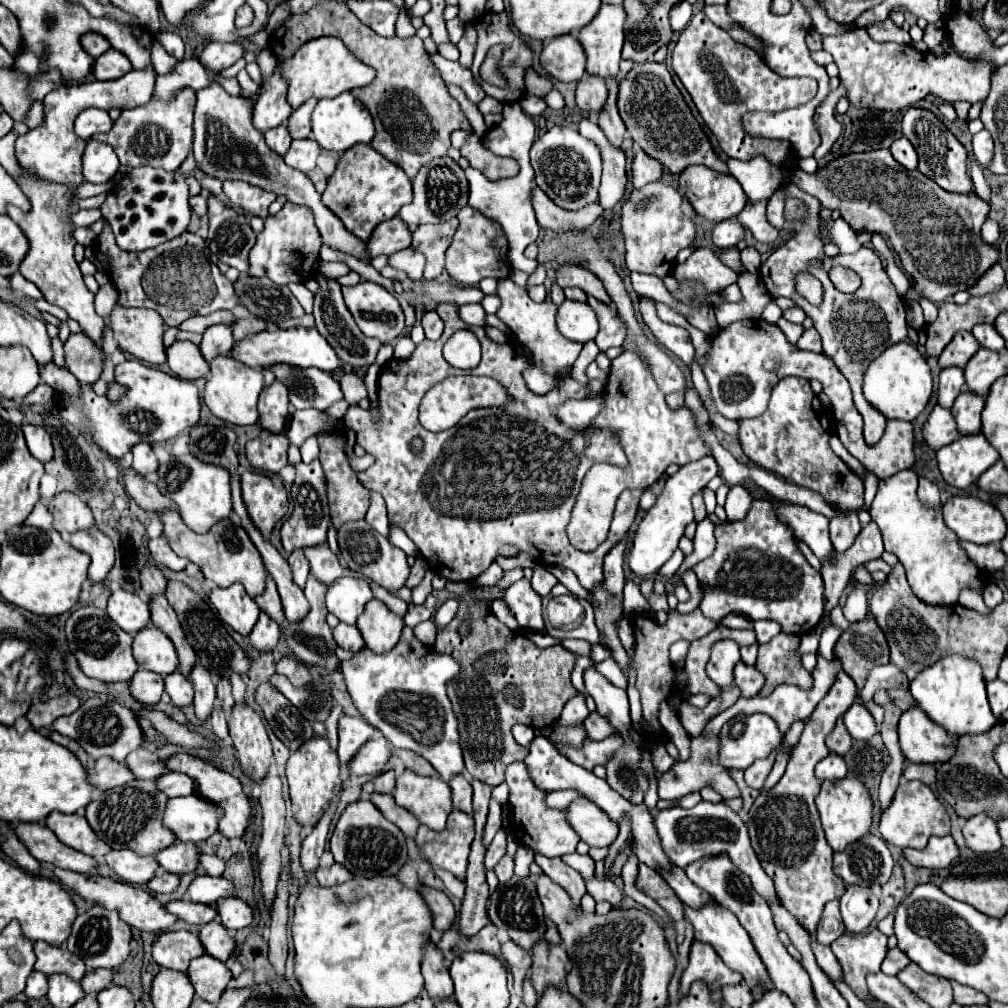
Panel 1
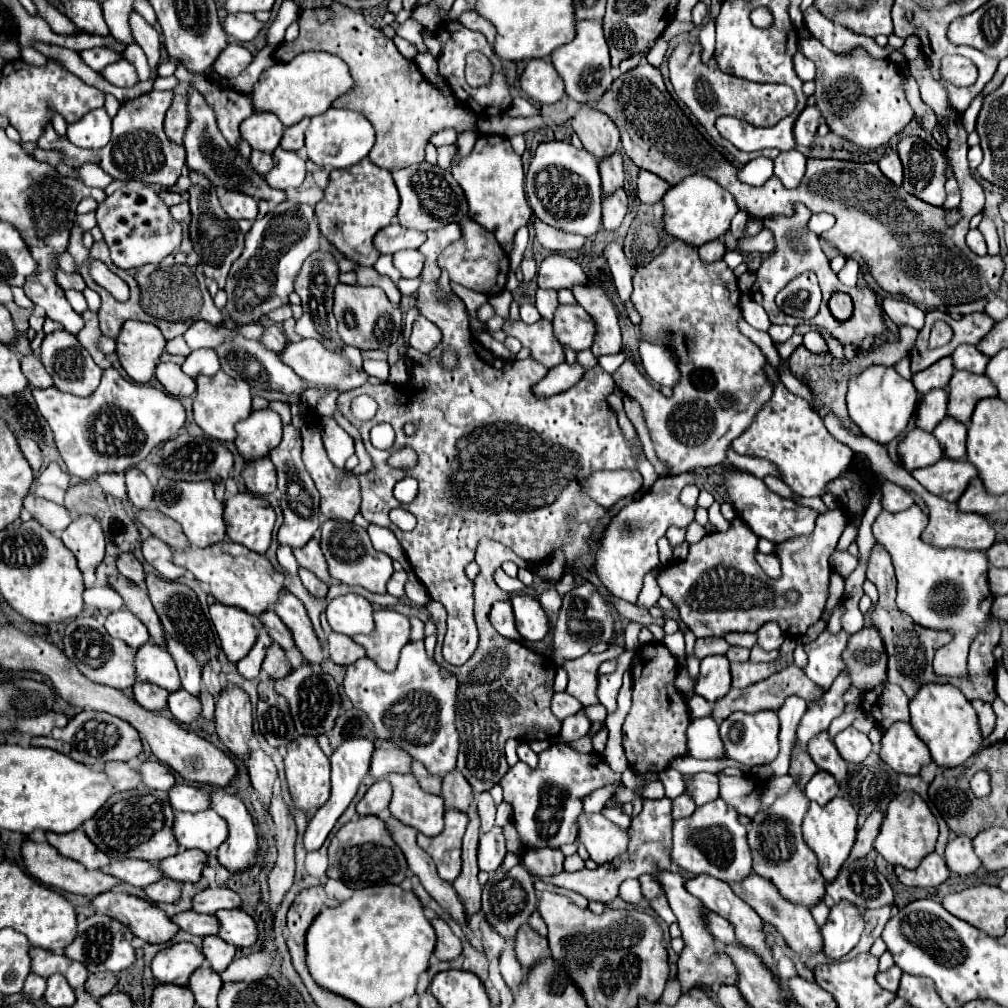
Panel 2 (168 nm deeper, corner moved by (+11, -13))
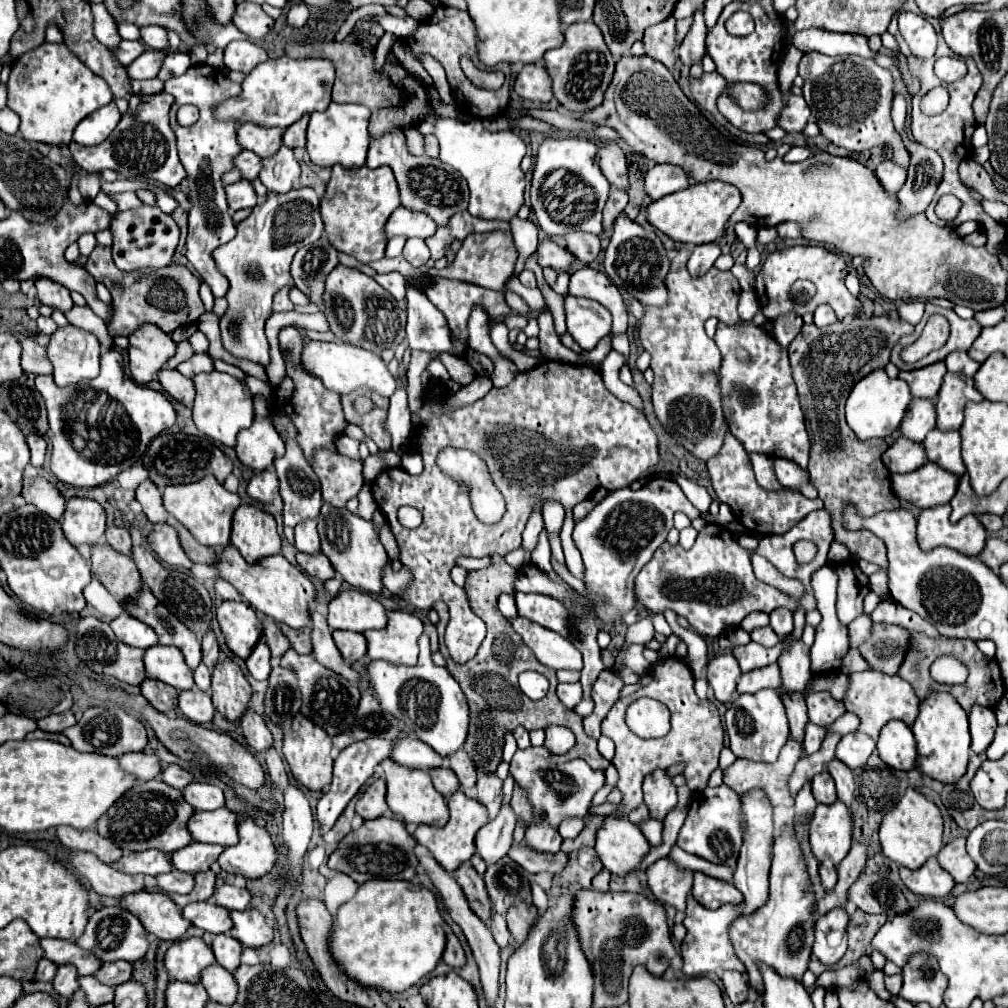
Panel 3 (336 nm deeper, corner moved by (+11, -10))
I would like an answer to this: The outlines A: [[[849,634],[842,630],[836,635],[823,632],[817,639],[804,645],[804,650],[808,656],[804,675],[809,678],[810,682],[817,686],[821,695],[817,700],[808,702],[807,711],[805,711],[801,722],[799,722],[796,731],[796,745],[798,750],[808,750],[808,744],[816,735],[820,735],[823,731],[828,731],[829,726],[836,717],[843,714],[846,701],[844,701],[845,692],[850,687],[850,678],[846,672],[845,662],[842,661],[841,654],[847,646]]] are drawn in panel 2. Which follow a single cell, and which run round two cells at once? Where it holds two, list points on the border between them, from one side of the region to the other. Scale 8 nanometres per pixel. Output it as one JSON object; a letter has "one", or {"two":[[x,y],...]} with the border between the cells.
{"A":{"two":[[845,670],[832,681],[826,691],[821,693]]}}

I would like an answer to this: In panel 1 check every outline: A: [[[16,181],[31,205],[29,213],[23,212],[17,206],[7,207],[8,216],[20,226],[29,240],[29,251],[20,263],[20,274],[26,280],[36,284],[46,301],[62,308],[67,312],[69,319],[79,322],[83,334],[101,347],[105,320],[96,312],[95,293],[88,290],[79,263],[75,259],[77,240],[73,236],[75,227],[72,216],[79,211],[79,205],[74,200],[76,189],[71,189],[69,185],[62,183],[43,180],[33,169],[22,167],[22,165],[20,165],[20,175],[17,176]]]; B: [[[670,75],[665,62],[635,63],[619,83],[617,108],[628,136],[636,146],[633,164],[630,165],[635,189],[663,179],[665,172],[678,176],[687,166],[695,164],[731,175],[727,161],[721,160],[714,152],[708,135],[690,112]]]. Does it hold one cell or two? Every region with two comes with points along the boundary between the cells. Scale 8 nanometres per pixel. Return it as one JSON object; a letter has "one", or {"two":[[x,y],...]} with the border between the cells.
{"A":"one","B":{"two":[[636,148],[640,148],[653,157],[666,171]]}}

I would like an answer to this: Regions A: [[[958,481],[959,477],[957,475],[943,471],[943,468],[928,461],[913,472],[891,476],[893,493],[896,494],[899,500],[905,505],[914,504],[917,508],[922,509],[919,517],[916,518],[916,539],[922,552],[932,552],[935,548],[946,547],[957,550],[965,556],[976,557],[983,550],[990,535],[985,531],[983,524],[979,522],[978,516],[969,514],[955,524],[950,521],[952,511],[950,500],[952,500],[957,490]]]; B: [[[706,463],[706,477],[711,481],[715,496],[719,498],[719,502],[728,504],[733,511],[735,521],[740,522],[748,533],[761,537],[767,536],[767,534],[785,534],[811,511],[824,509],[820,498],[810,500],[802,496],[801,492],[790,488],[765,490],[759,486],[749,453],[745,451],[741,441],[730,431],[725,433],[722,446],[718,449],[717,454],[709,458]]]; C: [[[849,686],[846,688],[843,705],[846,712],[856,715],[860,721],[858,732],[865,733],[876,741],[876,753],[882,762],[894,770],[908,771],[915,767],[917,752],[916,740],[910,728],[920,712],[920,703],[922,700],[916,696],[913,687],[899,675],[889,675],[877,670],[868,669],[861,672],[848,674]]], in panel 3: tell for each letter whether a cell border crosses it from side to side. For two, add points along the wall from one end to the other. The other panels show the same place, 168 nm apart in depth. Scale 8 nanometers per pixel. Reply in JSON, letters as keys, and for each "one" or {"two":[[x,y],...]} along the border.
{"A":{"two":[[949,504],[945,503],[922,509]]},"B":"one","C":{"two":[[909,726],[900,719],[891,719],[880,730],[876,741]]}}

